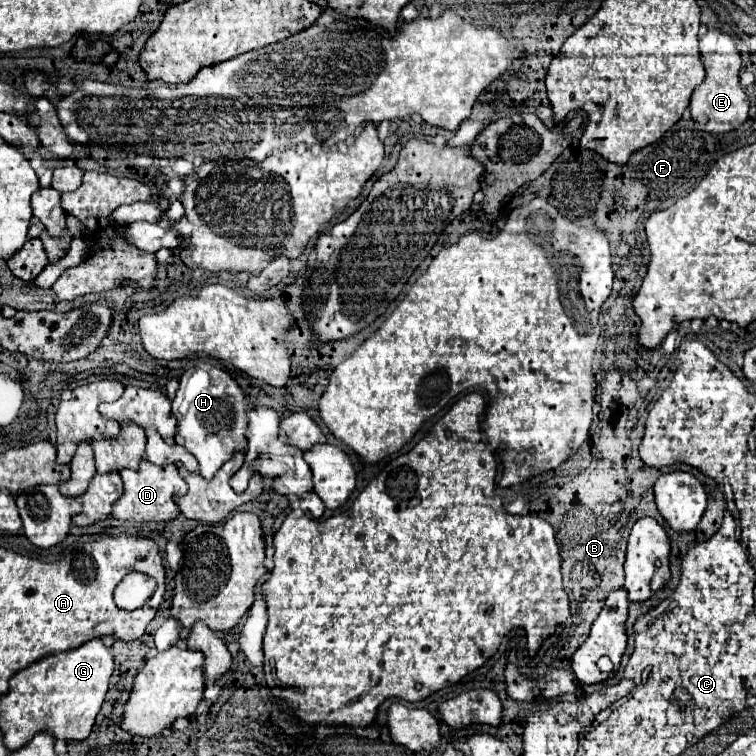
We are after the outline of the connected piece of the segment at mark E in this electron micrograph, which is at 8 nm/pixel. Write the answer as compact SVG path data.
M709 30L699 42L699 56L705 66L705 80L699 84L691 98L691 118L697 124L697 130L709 134L727 134L737 130L749 116L749 98L739 84L741 54L735 48L735 42L729 34L721 30Z

